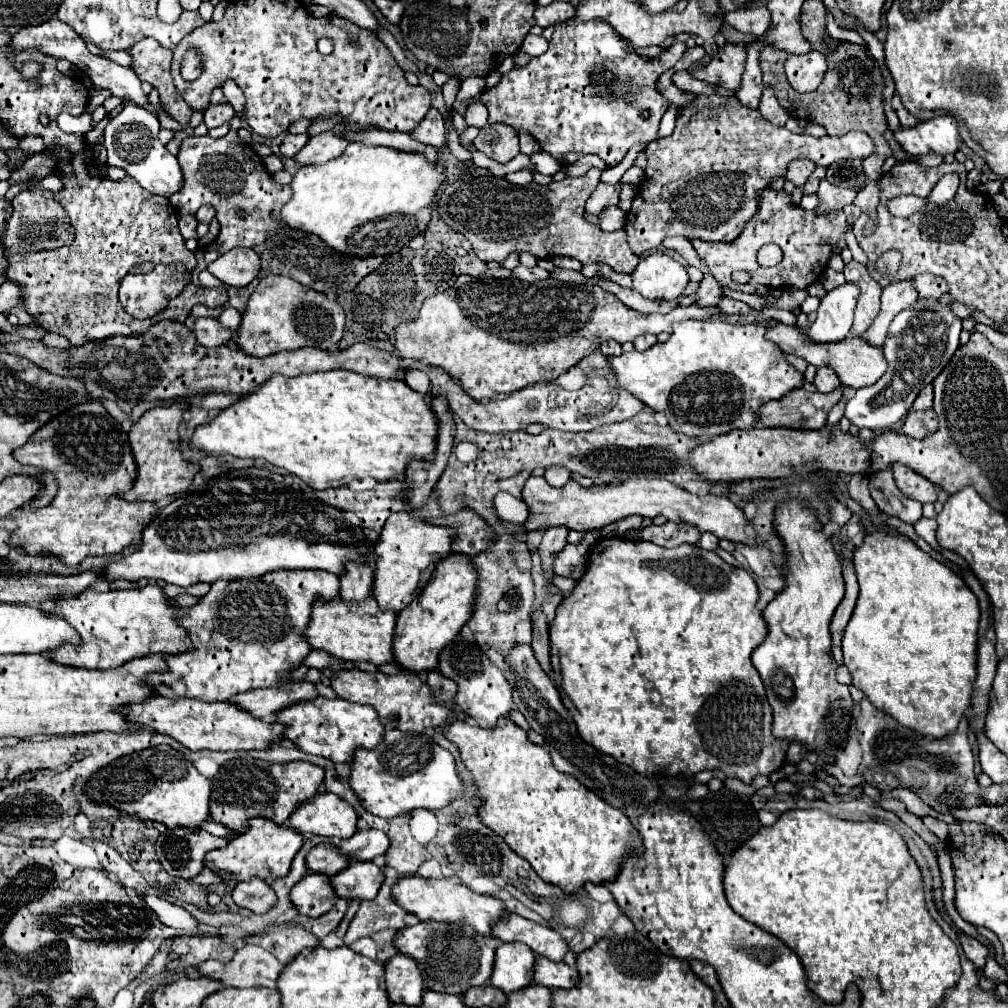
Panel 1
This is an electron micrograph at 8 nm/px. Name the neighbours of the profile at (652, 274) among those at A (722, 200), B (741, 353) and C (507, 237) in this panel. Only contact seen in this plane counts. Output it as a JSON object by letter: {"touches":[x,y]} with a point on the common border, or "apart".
{"A":{"touches":[648,251]},"B":"apart","C":{"touches":[636,265]}}

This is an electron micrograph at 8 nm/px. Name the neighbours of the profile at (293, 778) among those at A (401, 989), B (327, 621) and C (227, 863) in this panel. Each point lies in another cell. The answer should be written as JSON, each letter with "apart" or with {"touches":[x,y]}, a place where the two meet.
{"A":"apart","B":"apart","C":{"touches":[264,817]}}

